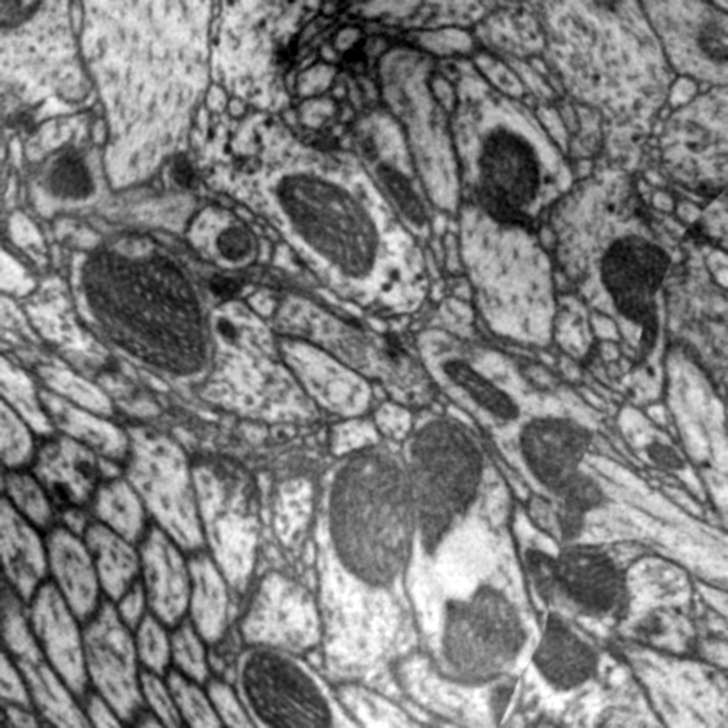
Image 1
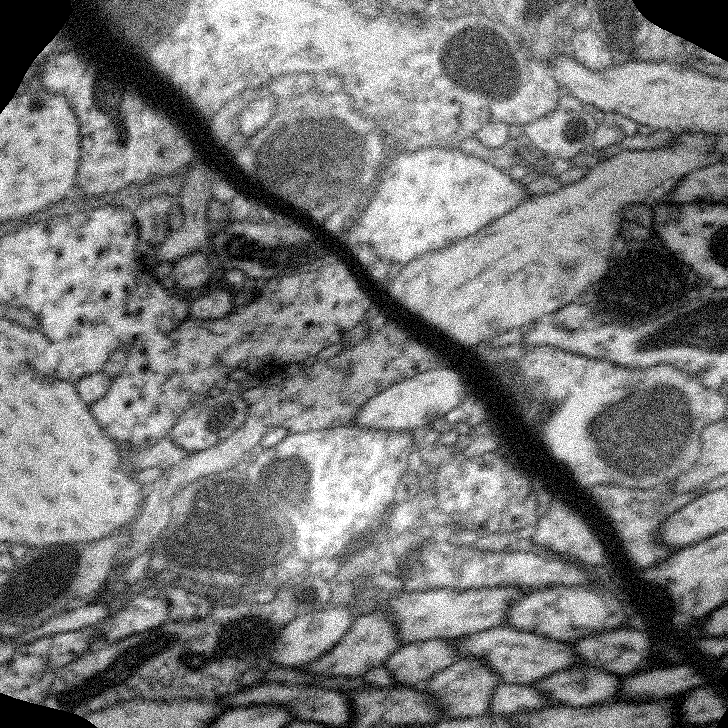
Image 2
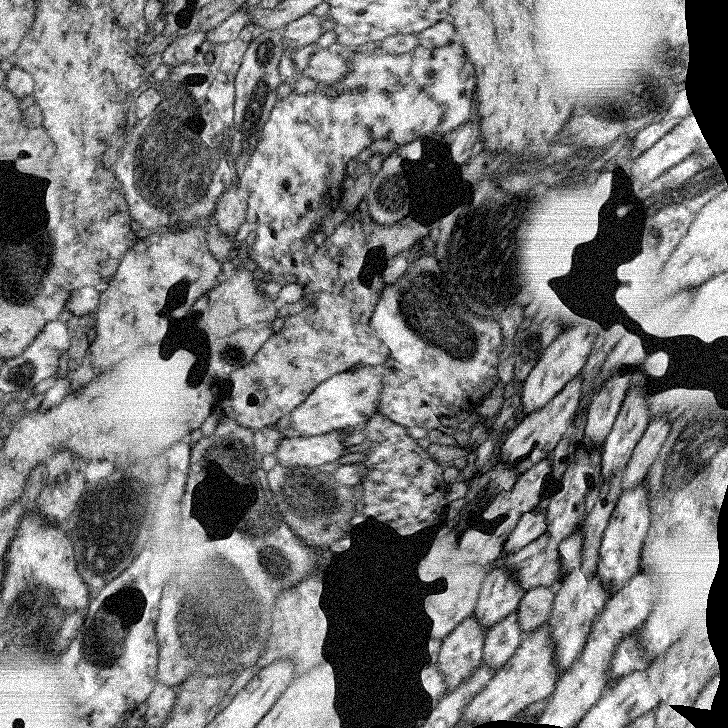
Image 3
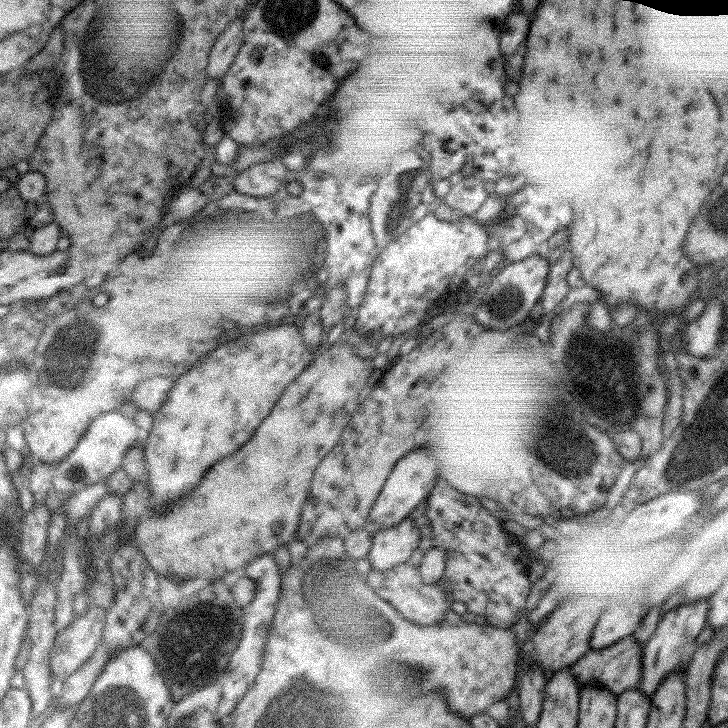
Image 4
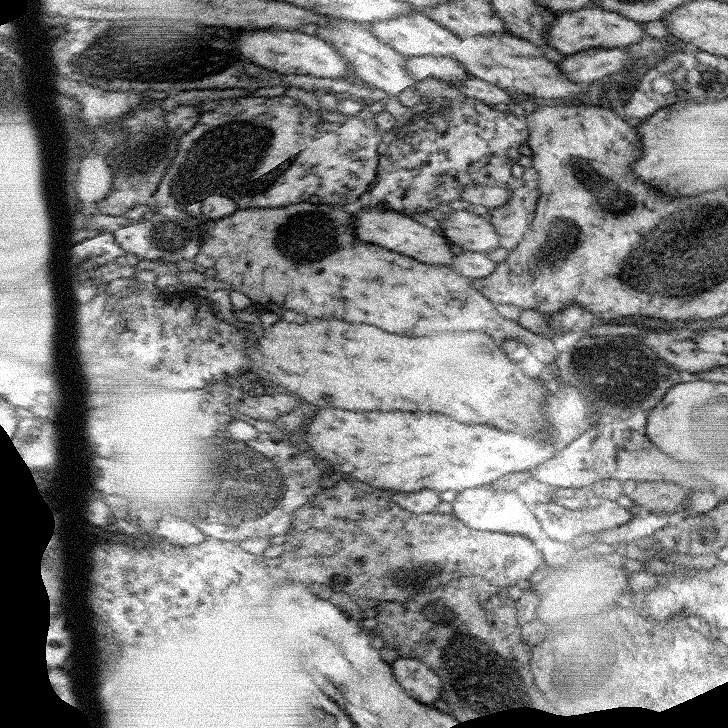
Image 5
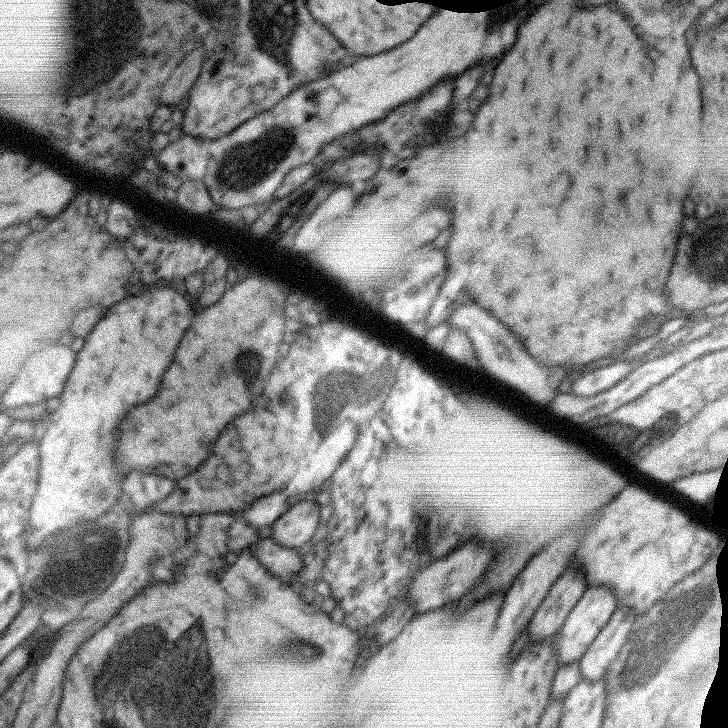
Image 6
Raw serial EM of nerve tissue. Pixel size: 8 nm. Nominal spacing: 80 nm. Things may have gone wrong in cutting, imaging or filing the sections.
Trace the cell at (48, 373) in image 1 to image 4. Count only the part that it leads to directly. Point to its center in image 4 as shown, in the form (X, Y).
(655, 520)

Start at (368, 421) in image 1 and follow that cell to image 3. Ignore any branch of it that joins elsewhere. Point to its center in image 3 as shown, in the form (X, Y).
(298, 453)

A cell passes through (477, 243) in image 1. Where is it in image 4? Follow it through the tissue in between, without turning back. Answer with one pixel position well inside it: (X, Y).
(226, 398)

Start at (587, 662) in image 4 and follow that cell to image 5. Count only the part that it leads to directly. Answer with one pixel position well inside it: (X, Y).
(469, 15)

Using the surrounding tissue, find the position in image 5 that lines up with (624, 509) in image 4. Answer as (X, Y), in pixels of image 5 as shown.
(277, 77)

